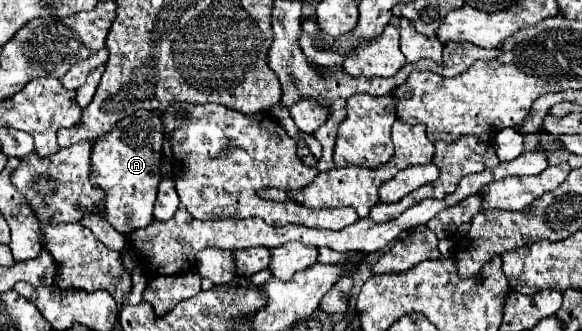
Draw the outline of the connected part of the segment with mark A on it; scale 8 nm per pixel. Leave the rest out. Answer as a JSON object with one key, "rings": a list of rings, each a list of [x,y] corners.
{"rings":[[[138,110],[132,116],[122,118],[114,130],[104,134],[92,146],[92,174],[94,186],[106,192],[106,222],[110,222],[118,232],[128,234],[130,230],[144,228],[152,220],[152,208],[156,202],[156,192],[160,184],[158,164],[162,158],[162,122],[152,110]]]}

